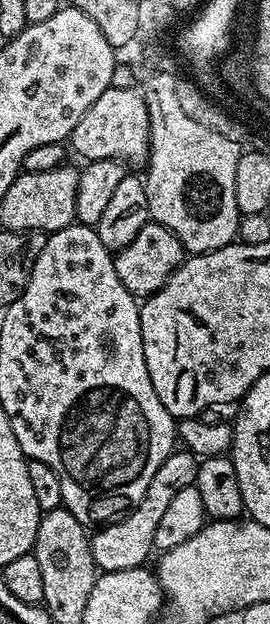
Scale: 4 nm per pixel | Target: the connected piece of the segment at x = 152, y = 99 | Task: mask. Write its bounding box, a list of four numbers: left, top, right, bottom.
[143,75,242,254]

